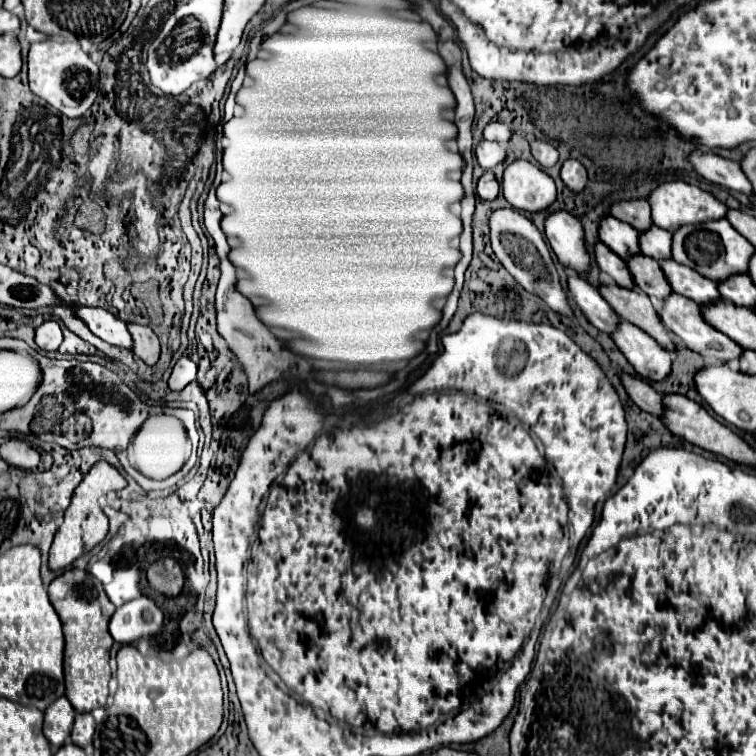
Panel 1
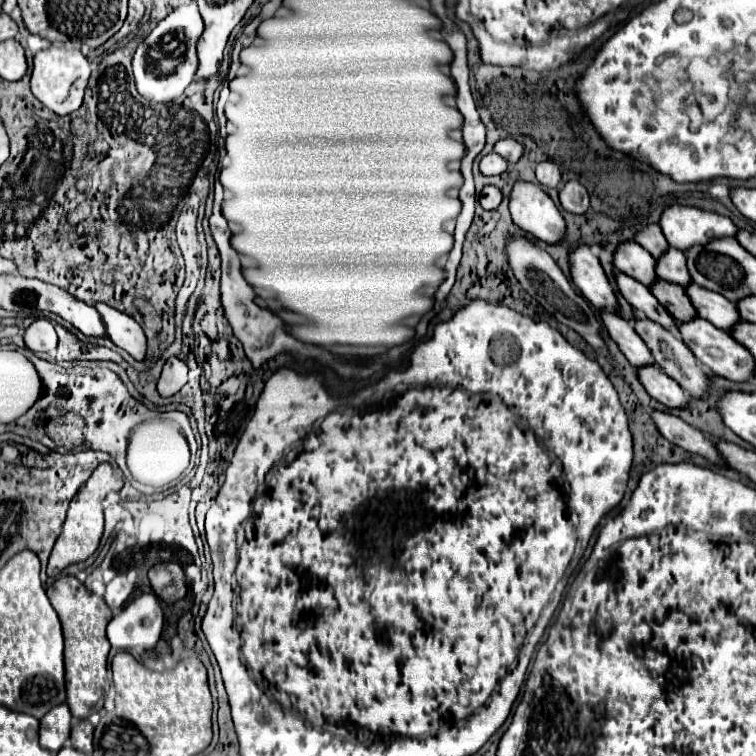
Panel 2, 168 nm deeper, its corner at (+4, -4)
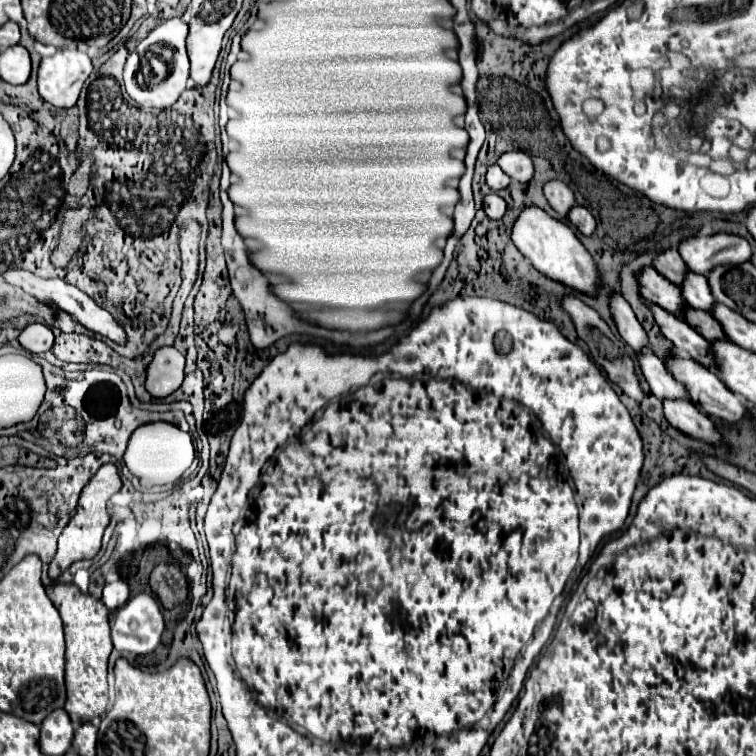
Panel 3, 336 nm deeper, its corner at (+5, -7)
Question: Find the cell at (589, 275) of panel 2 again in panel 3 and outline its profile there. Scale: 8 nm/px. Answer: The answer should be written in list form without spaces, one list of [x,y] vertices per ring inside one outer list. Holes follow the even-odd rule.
[[[620,292],[610,294],[610,314],[614,318],[614,324],[618,328],[618,334],[622,340],[632,346],[634,350],[640,350],[642,346],[648,346],[648,338],[640,322],[636,320],[630,304],[622,298]]]

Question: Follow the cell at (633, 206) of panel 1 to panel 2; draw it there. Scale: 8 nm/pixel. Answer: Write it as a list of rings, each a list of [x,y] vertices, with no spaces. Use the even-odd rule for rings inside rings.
[[[649,225],[643,233],[639,233],[639,235],[635,237],[635,241],[637,241],[641,247],[645,247],[655,259],[659,259],[659,257],[669,249],[667,239],[663,237],[663,231],[661,231],[659,225]]]

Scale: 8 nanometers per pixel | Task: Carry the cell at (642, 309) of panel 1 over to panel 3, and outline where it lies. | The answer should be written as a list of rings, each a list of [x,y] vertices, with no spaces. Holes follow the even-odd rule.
[[[668,356],[664,364],[674,380],[686,388],[690,400],[698,404],[708,416],[722,418],[726,422],[736,422],[744,416],[746,408],[742,398],[730,392],[710,368],[704,368],[696,360],[686,360],[680,356]]]

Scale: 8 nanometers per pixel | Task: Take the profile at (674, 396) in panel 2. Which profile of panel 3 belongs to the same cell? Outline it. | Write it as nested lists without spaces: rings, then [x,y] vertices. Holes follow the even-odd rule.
[[[678,398],[678,400],[662,400],[664,406],[664,416],[666,420],[682,430],[684,434],[698,438],[698,440],[706,440],[706,442],[720,442],[722,436],[720,432],[714,428],[714,422],[700,412],[700,408],[696,408],[690,400],[686,398]]]

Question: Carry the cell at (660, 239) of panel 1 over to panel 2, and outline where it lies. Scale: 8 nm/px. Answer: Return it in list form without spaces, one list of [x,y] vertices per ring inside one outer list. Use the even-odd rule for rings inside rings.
[[[669,247],[669,251],[661,259],[657,259],[657,275],[659,275],[659,279],[687,287],[691,283],[691,275],[687,273],[685,253]]]

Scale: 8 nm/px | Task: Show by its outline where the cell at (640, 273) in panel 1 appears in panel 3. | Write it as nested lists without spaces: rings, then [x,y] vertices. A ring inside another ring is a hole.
[[[684,306],[684,320],[686,320],[698,334],[702,334],[708,342],[718,340],[718,338],[726,338],[724,332],[722,332],[722,326],[710,316],[710,312],[694,310],[692,306]]]

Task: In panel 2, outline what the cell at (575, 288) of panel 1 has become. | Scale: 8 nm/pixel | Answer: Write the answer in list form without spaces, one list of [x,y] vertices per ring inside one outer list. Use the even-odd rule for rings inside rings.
[[[601,311],[601,317],[603,317],[603,323],[605,323],[609,335],[613,337],[613,341],[619,345],[619,349],[623,351],[623,355],[629,359],[629,363],[635,369],[647,367],[647,365],[655,365],[649,347],[635,333],[633,325],[629,325],[625,319],[621,319],[619,315],[615,315],[611,311],[607,311],[607,313]]]

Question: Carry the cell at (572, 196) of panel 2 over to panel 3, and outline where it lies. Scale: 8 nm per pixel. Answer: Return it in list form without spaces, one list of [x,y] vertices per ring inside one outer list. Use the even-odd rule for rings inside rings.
[[[574,204],[574,208],[570,208],[568,214],[570,214],[570,216],[568,216],[570,224],[574,224],[582,234],[586,234],[586,236],[594,234],[594,230],[596,230],[596,220],[594,220],[594,216],[590,214],[588,208],[584,208],[584,206],[580,206],[580,204]]]

